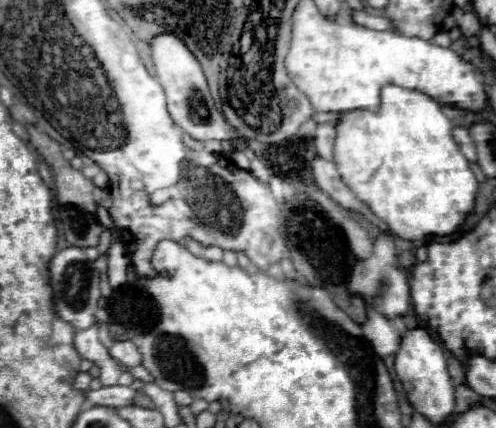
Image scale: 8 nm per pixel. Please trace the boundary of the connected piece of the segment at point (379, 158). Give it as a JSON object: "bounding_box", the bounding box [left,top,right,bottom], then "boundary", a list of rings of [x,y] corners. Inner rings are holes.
{"bounding_box":[334,85,478,241],"boundary":[[[388,85],[382,89],[380,109],[342,113],[336,125],[334,163],[342,181],[390,227],[394,235],[408,241],[418,241],[428,235],[450,235],[474,209],[478,181],[454,141],[453,123],[444,115],[442,105],[446,104],[434,101],[426,93]]]}

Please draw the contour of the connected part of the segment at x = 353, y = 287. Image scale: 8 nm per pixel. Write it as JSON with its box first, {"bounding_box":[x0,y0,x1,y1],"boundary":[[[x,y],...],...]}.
{"bounding_box":[348,235,410,319],"boundary":[[[380,235],[374,243],[374,253],[370,259],[358,261],[352,271],[352,279],[348,289],[352,293],[358,293],[364,297],[366,303],[372,303],[384,317],[392,319],[398,315],[404,315],[410,307],[410,287],[406,271],[400,267],[396,257],[396,247],[388,235]]]}

